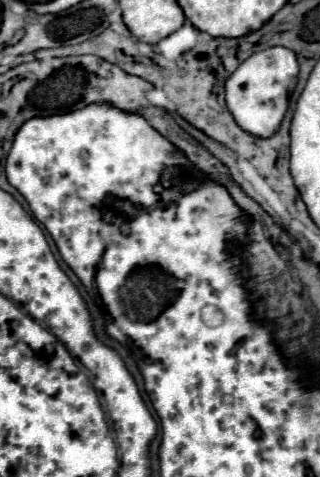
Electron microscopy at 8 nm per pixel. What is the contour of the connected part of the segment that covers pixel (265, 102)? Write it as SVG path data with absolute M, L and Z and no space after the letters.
M270 47L250 55L226 81L226 103L244 131L260 138L271 137L288 109L290 79L298 75L296 53L286 47Z

